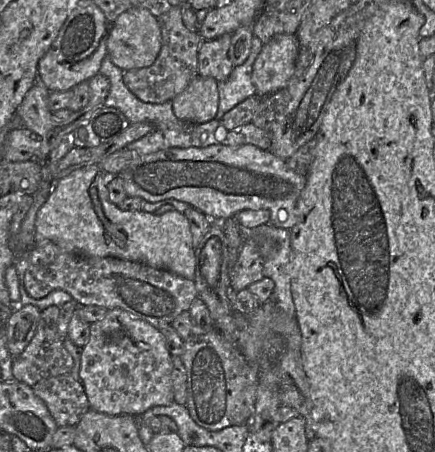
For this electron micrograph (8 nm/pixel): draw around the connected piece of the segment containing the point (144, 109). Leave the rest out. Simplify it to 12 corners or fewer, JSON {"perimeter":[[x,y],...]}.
{"perimeter":[[108,54],[99,73],[110,81],[104,106],[120,110],[130,124],[159,130],[182,127],[172,101],[141,101],[123,81]]}

